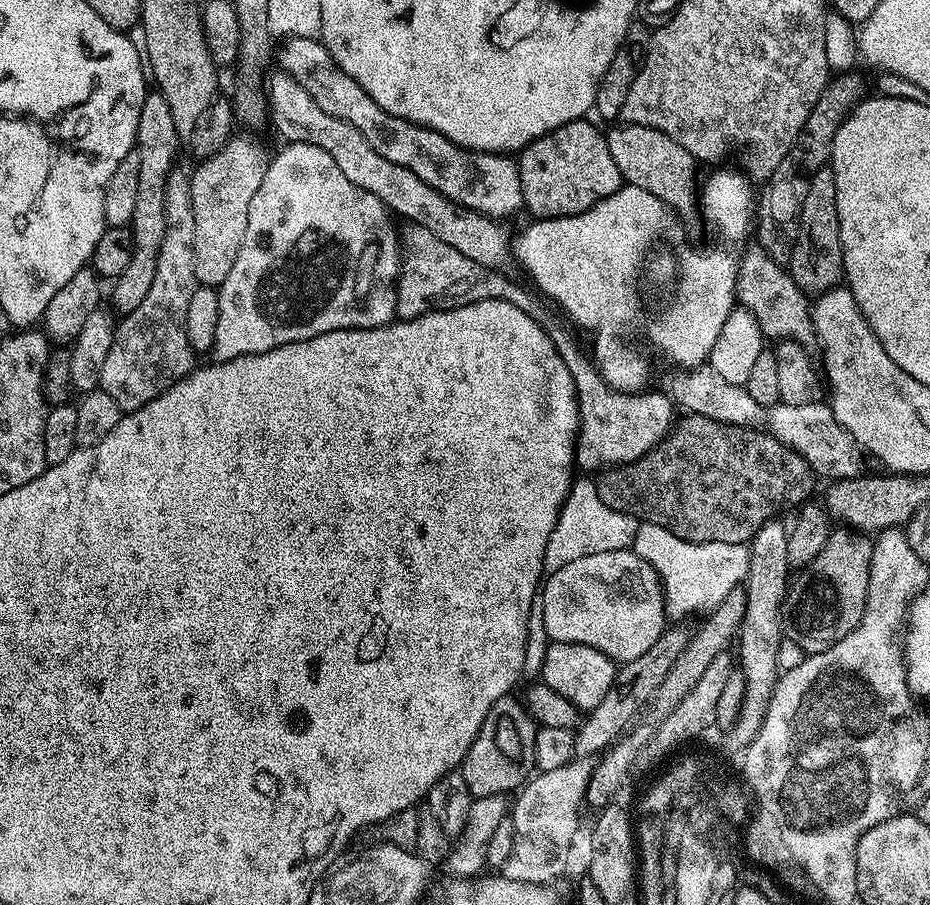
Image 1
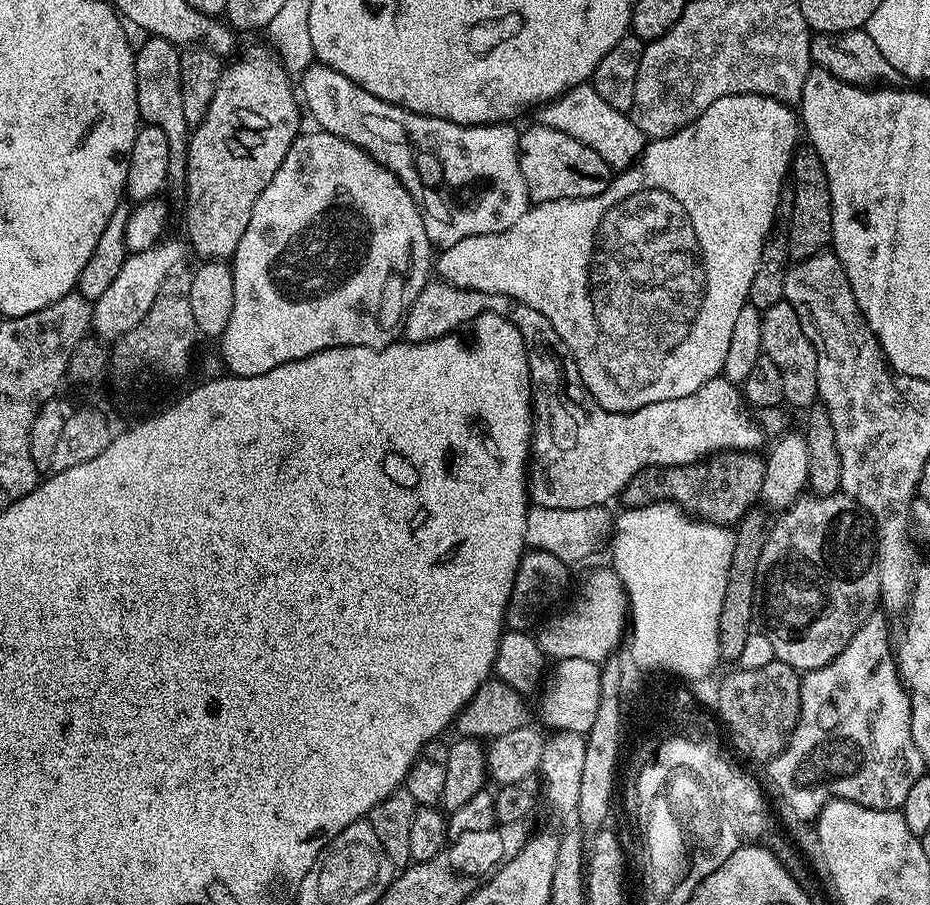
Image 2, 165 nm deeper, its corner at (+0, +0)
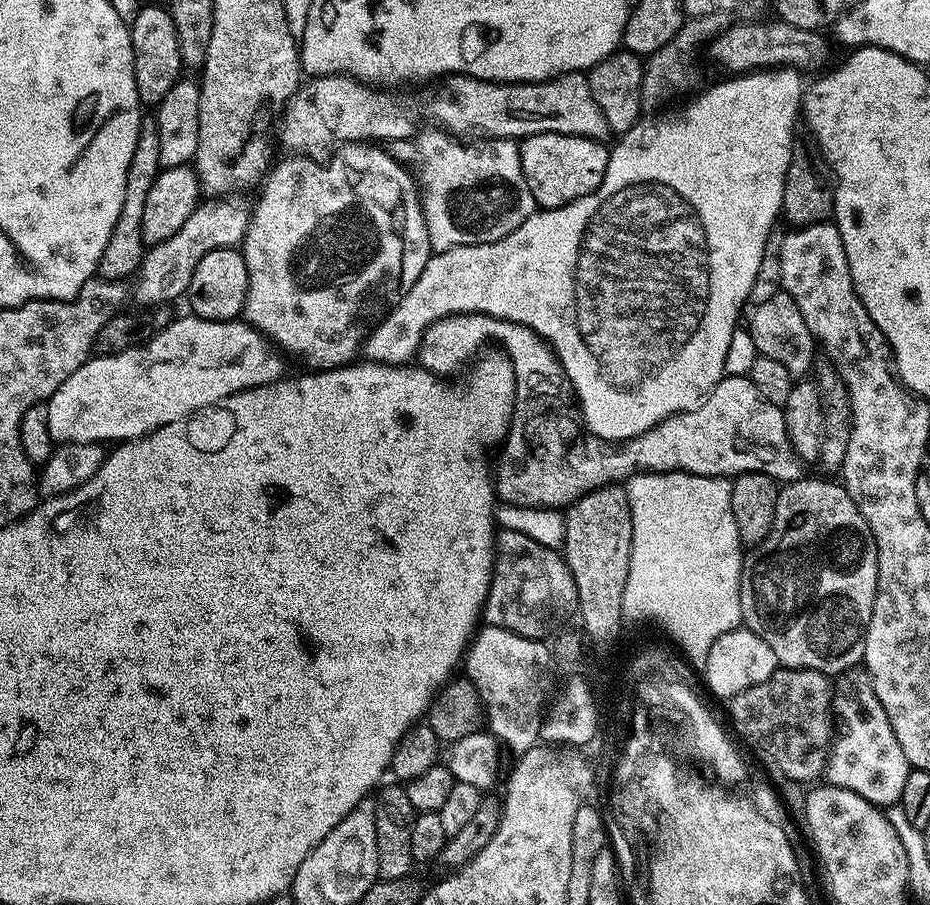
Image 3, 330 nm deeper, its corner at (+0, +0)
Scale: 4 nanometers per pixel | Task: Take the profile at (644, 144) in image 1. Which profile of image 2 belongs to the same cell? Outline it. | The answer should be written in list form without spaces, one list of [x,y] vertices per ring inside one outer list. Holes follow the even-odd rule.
[[[591,83],[575,84],[556,99],[539,105],[535,112],[535,123],[550,126],[550,130],[562,130],[570,134],[570,138],[578,138],[582,146],[590,146],[590,150],[594,150],[598,158],[602,158],[602,162],[606,162],[613,170],[631,168],[644,153],[644,132],[634,126],[629,113],[614,110],[614,106],[606,106],[606,102],[598,98],[598,90],[594,90]]]

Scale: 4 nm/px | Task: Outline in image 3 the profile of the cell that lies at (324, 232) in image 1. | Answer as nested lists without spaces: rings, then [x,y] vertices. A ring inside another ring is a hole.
[[[372,142],[345,143],[343,146],[337,147],[323,162],[316,158],[297,155],[284,159],[288,160],[282,161],[277,168],[275,165],[267,173],[266,179],[263,181],[264,189],[260,192],[260,201],[251,209],[248,229],[242,241],[246,274],[248,275],[248,293],[242,316],[247,323],[251,324],[253,328],[257,328],[285,353],[297,352],[298,355],[305,356],[313,364],[311,366],[313,369],[339,368],[355,357],[352,355],[361,349],[368,333],[408,293],[410,286],[414,286],[414,282],[418,282],[429,256],[433,255],[424,221],[422,196],[411,171],[394,159],[383,147]]]

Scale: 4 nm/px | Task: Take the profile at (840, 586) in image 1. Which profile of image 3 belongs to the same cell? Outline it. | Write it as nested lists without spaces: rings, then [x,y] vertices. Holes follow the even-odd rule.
[[[808,479],[793,480],[781,487],[770,534],[766,534],[764,541],[749,551],[752,552],[749,556],[747,553],[743,557],[740,569],[740,618],[743,627],[748,628],[754,634],[758,634],[758,638],[762,638],[762,642],[766,642],[766,646],[770,646],[770,650],[774,650],[777,665],[785,668],[818,670],[824,672],[829,678],[836,678],[839,672],[844,672],[847,668],[854,667],[855,664],[859,665],[864,659],[864,639],[866,638],[866,630],[870,626],[870,618],[876,601],[878,550],[874,542],[874,534],[870,530],[866,518],[862,518],[862,510],[858,510],[858,506],[854,506],[854,502],[848,491],[845,490],[843,483],[836,481],[835,484],[832,480]]]

